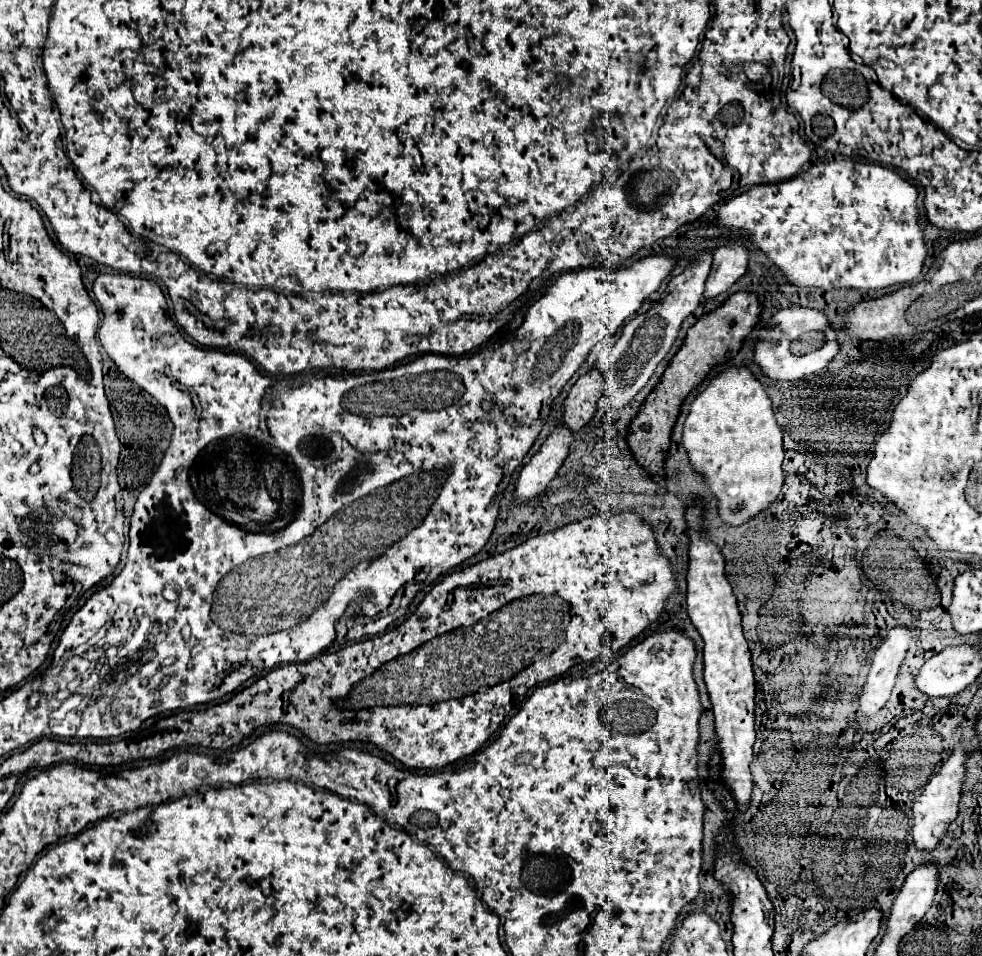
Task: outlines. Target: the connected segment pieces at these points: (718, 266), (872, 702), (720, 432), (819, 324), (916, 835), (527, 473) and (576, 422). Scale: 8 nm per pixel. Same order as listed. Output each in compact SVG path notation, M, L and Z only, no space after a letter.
M728 243L714 251L712 271L706 279L704 299L714 299L720 293L728 291L746 271L748 249L740 243Z
M896 627L888 633L888 639L876 649L874 663L870 667L864 689L858 697L860 711L864 715L870 717L886 705L894 687L894 679L900 669L900 663L908 653L910 641L912 641L912 631L906 627Z
M746 367L728 369L716 375L708 387L694 399L690 405L688 419L684 423L682 445L688 453L688 461L696 473L704 477L710 487L710 493L718 501L718 515L728 527L740 527L748 523L752 517L766 511L780 495L780 487L784 485L782 471L782 431L776 423L772 401L760 381L752 377Z
M790 307L774 313L768 325L758 331L754 343L754 361L768 379L794 381L824 369L834 359L838 349L840 345L836 341L836 331L828 327L822 311Z
M956 745L952 757L942 765L942 769L930 779L930 783L924 787L922 795L914 799L912 803L912 843L918 851L934 851L940 839L946 835L948 825L958 815L958 803L960 803L960 789L964 779L964 761L966 753L962 751L962 745Z
M562 423L552 431L542 449L528 461L528 465L522 467L516 479L514 497L518 505L538 497L548 487L548 483L556 477L556 471L562 467L572 441L574 433L568 433Z
M592 369L574 383L570 395L564 401L564 415L562 415L564 425L570 431L580 431L592 419L596 403L600 399L602 385L604 383L600 375L596 375L596 369Z

